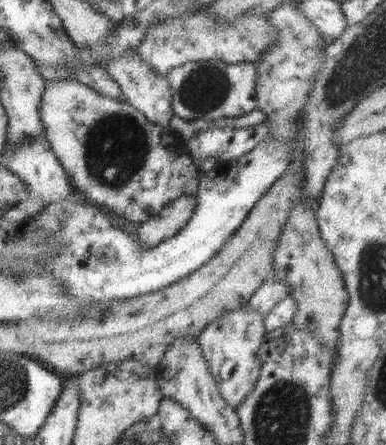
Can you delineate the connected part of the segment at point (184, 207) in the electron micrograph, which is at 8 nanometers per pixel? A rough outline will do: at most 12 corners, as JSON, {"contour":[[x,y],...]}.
{"contour":[[183,194],[137,228],[139,246],[177,234],[193,216],[197,196]]}

